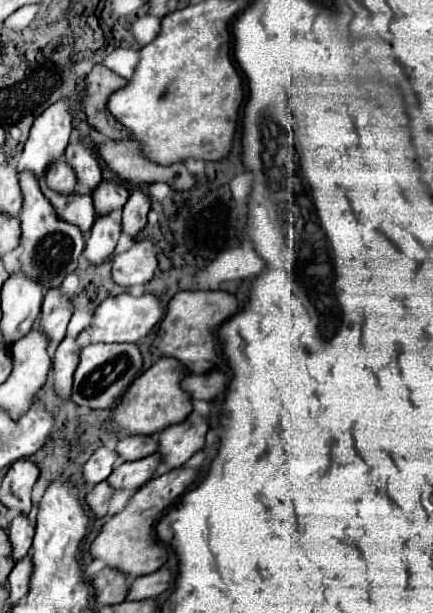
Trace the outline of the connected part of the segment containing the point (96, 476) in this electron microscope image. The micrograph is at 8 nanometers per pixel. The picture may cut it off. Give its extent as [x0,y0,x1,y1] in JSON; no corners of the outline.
[83,447,117,485]

